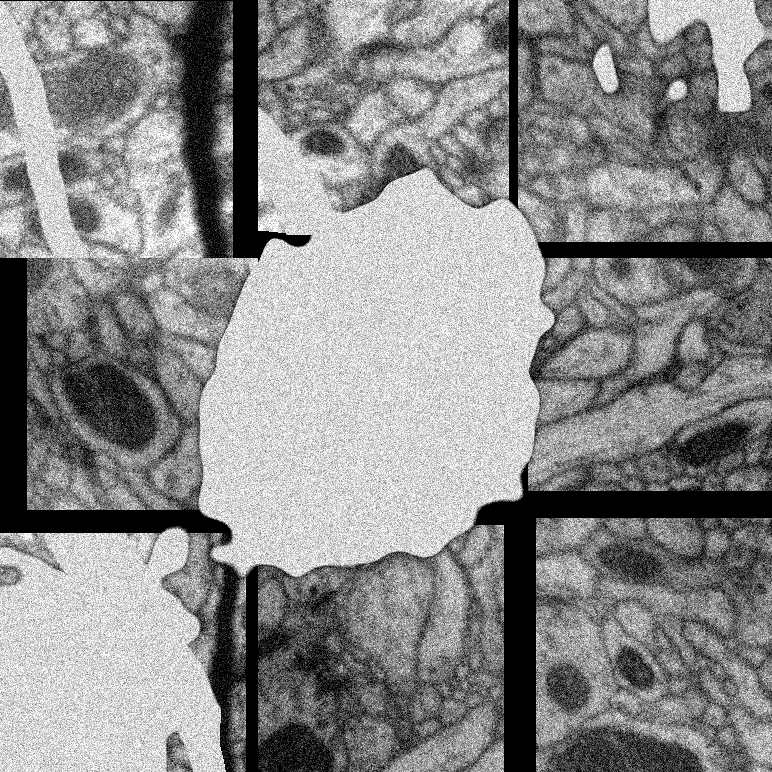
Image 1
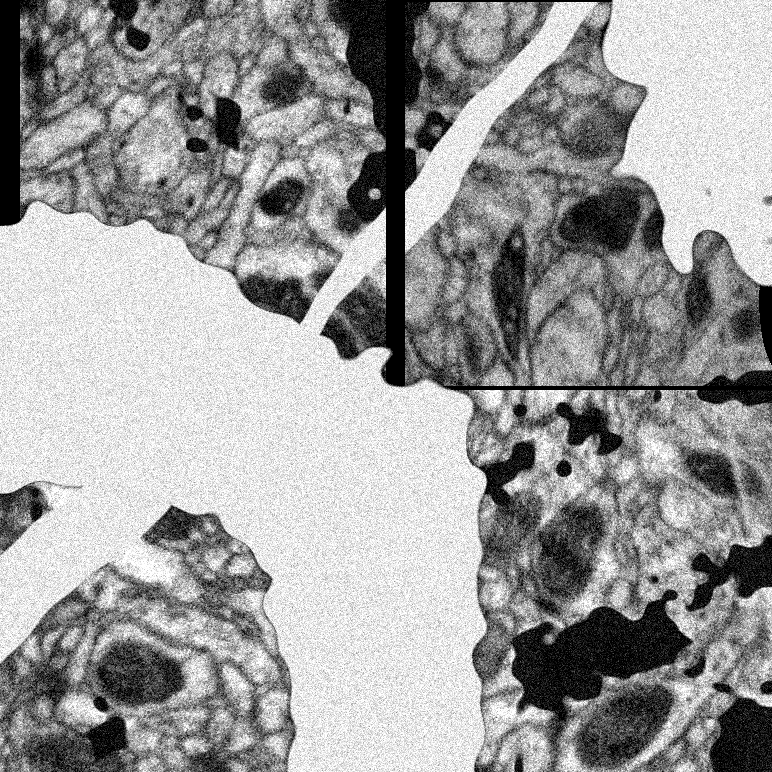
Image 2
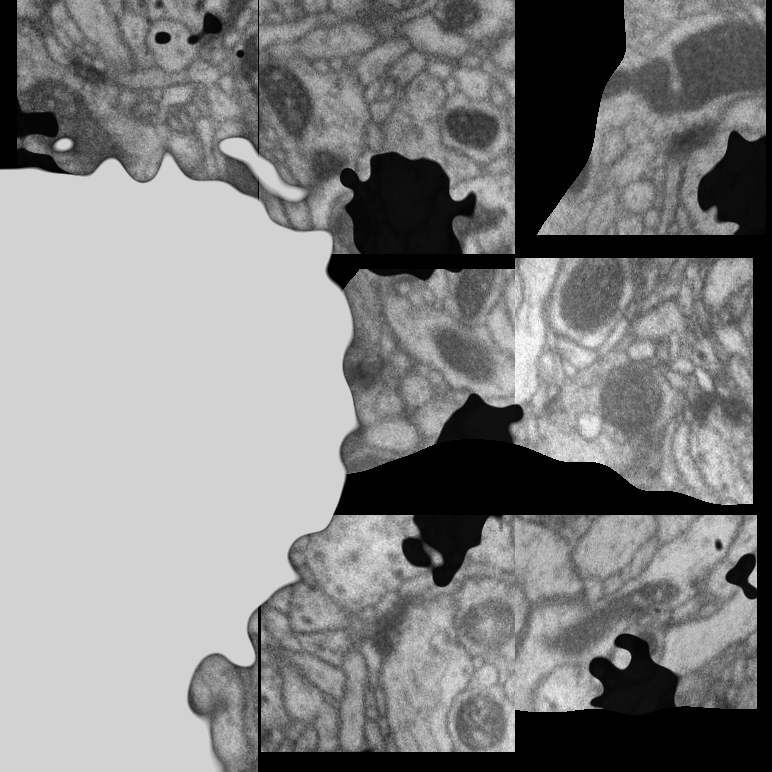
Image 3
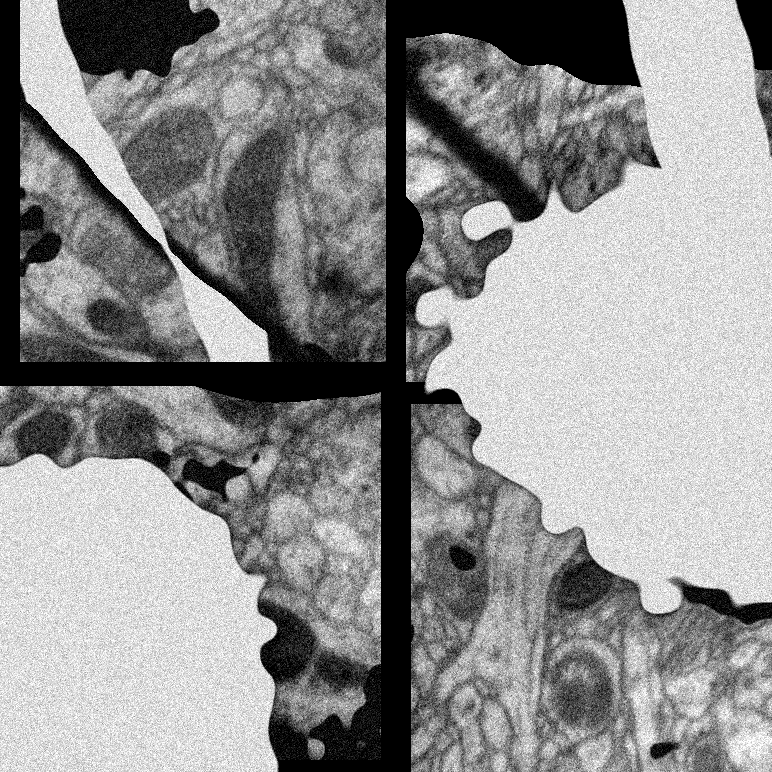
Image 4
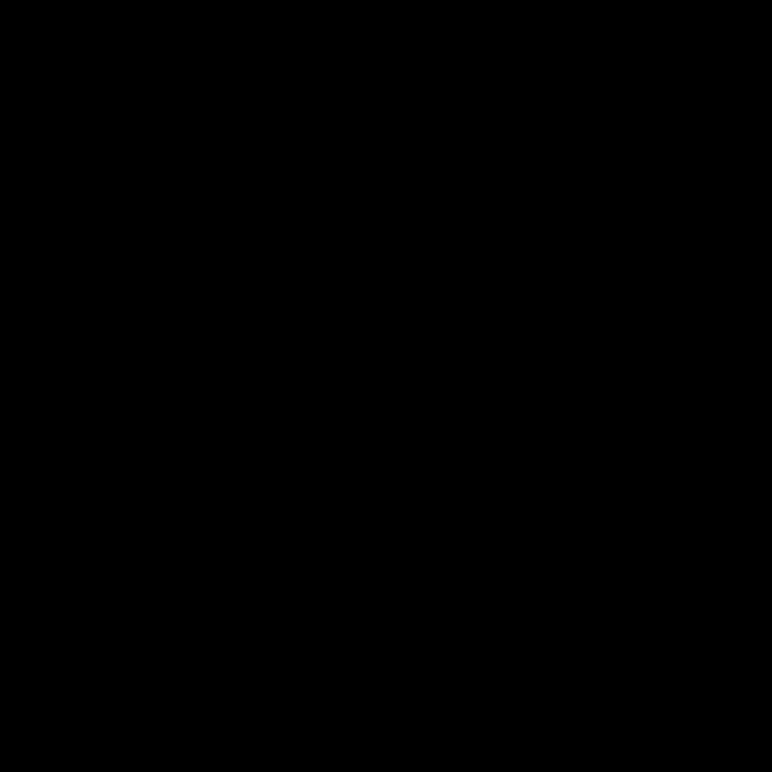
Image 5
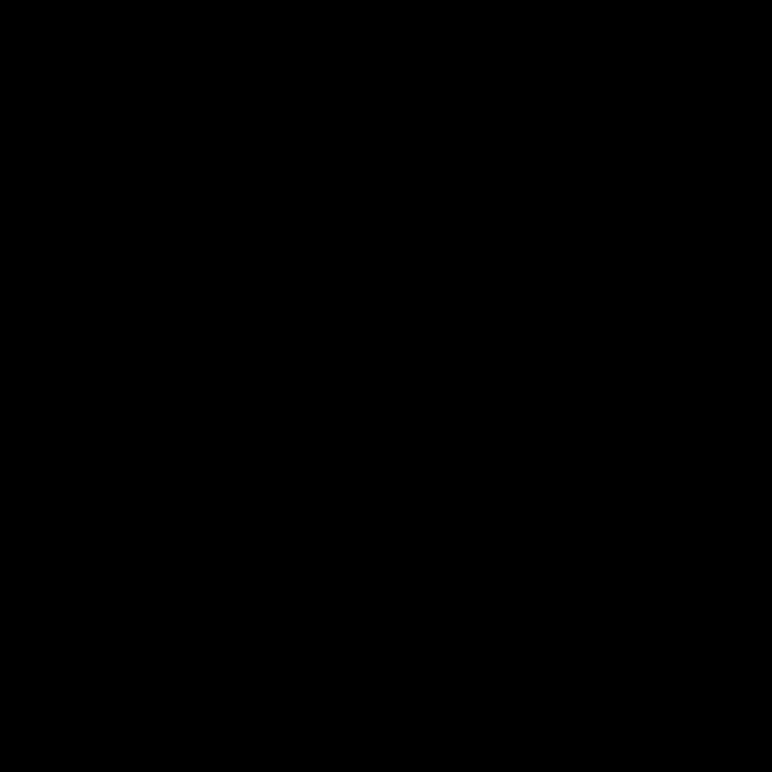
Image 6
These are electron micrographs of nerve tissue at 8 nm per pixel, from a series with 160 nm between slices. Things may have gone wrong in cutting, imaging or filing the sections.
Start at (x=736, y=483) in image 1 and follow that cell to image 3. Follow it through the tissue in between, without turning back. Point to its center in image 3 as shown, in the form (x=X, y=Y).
(x=724, y=278)

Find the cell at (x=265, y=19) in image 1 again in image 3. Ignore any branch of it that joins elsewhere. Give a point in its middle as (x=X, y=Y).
(x=612, y=543)

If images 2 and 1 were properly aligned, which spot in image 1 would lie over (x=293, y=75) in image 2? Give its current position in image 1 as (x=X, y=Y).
(x=588, y=543)

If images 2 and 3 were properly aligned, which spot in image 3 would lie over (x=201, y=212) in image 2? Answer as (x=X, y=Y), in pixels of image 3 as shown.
(x=314, y=632)

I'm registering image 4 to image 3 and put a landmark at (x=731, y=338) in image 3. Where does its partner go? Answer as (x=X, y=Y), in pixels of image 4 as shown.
(x=451, y=752)

